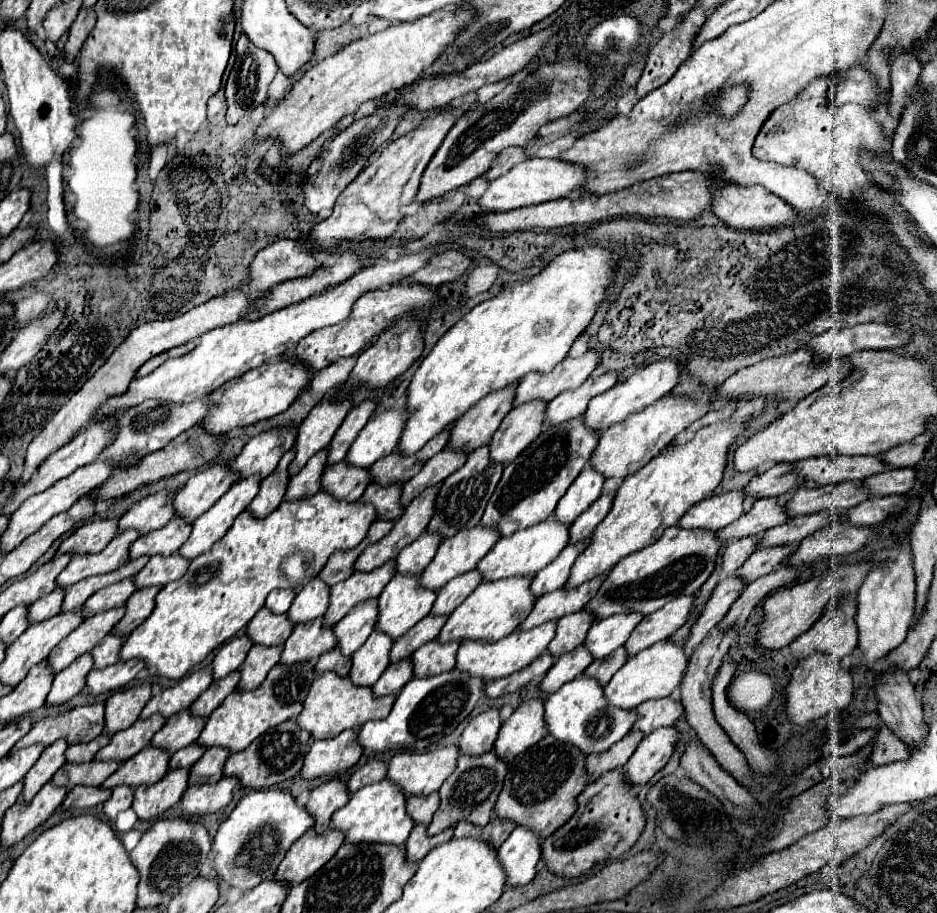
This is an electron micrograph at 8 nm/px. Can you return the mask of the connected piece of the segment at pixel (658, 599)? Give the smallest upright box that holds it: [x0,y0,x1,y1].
[586,525,722,621]

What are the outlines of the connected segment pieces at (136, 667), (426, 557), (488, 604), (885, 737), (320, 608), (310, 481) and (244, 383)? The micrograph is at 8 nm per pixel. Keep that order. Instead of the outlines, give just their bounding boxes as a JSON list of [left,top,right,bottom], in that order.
[[86,659,144,695],[396,531,440,573],[440,575,536,641],[870,727,908,765],[288,579,330,623],[284,449,328,501],[202,359,310,435]]

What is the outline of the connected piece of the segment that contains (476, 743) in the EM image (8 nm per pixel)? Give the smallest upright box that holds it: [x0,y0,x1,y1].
[460,709,502,755]

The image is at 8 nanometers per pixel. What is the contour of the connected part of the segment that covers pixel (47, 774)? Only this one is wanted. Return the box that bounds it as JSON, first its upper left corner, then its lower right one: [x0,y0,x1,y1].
[22,739,68,799]

